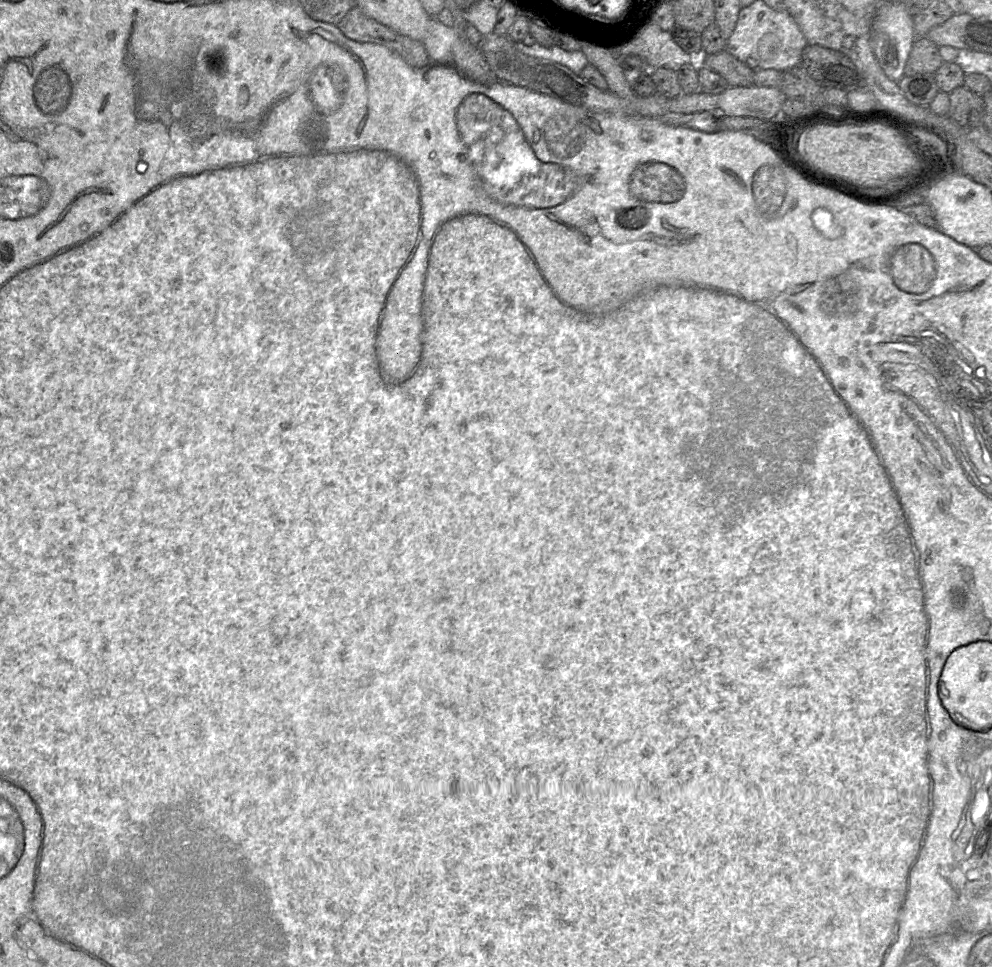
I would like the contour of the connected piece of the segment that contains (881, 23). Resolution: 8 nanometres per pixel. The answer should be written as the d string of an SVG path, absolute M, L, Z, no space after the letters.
M882 2L872 25L871 46L888 78L899 82L916 39L911 16L902 2Z

